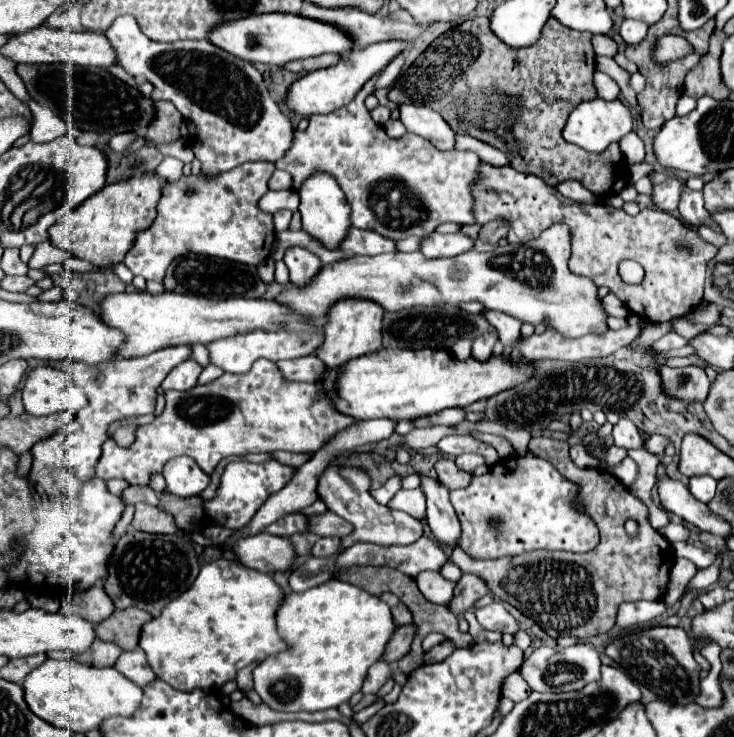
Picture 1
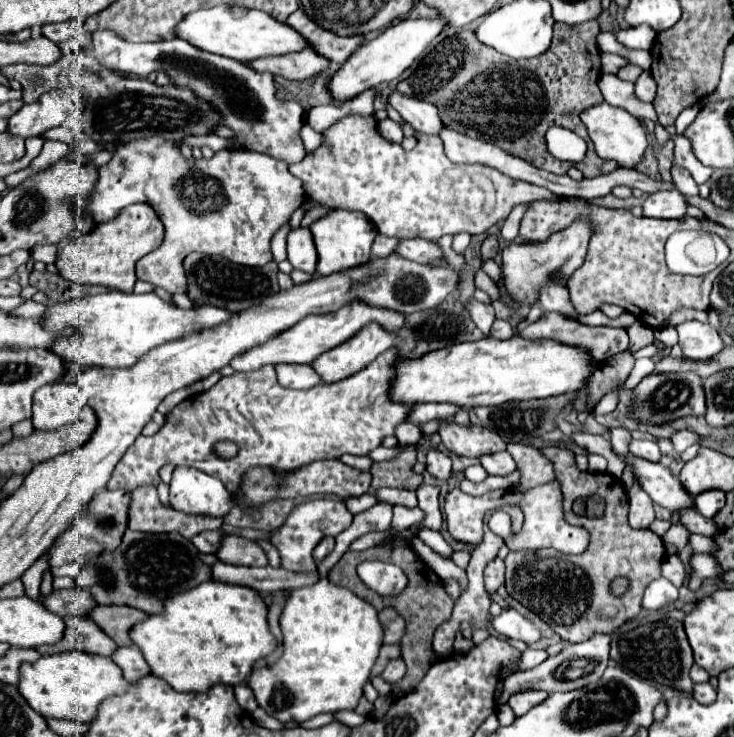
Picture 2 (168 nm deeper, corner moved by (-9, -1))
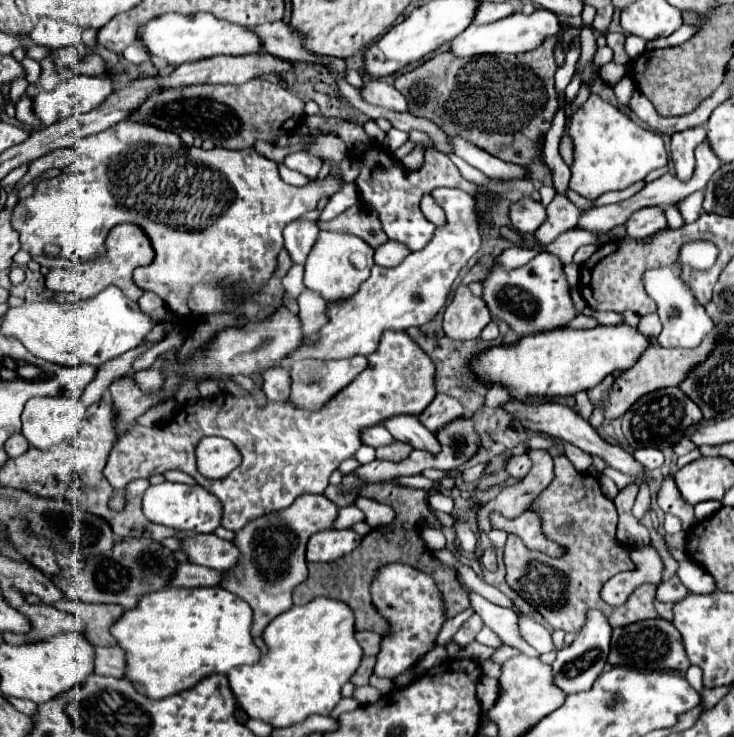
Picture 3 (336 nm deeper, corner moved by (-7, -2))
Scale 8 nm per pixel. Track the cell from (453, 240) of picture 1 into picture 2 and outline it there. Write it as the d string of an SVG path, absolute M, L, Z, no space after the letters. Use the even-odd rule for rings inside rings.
M399 239L393 253L397 253L399 257L407 257L415 263L431 263L443 257L443 251L433 241L425 239Z

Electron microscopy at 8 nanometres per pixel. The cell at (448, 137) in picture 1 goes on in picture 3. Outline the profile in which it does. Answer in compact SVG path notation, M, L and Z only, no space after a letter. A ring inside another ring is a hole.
M367 80L361 94L367 102L375 106L381 106L393 112L409 112L409 104L405 96L399 90L395 90L395 86L385 84L383 80Z

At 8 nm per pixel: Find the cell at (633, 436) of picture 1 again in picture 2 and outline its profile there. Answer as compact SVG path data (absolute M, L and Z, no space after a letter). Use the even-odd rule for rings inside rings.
M633 439L629 451L631 451L635 457L647 459L647 461L659 461L659 459L661 459L659 445L653 443L653 441L647 441L647 439Z

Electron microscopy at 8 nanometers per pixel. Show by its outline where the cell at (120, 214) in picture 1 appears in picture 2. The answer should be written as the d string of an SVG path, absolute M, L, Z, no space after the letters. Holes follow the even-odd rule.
M129 205L115 219L97 225L91 235L69 241L59 251L59 261L55 261L61 277L73 283L91 283L103 285L117 291L133 291L137 281L135 263L147 253L155 251L163 241L163 225L157 219L157 213L149 205Z

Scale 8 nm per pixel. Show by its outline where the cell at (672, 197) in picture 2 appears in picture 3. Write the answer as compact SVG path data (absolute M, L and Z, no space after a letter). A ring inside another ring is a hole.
M647 206L633 212L627 220L627 234L631 238L645 238L663 230L667 226L667 218L661 206Z

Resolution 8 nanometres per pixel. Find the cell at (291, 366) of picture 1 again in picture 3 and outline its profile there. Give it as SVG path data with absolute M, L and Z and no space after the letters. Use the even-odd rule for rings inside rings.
M273 366L263 374L263 392L269 400L287 400L291 394L291 376L285 366Z

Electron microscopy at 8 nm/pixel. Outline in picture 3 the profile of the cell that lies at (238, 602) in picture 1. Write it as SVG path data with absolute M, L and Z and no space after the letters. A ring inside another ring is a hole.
M171 588L147 594L139 606L127 610L111 628L127 654L127 678L159 700L189 690L209 674L227 674L241 664L255 664L261 656L251 636L253 612L239 596L215 588Z

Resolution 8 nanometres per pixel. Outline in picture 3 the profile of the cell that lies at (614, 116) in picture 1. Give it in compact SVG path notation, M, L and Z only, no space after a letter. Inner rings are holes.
M591 94L589 100L573 114L569 134L575 148L569 188L587 200L595 200L599 194L609 190L623 190L643 180L651 170L667 164L667 152L661 136L637 126L629 116L601 100L597 94Z

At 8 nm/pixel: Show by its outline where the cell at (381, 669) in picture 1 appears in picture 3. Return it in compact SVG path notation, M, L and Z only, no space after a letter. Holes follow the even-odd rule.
M391 562L377 568L371 582L371 596L379 614L391 624L391 636L383 638L381 652L377 654L375 674L393 680L435 646L435 636L445 622L441 594L431 576L407 564Z

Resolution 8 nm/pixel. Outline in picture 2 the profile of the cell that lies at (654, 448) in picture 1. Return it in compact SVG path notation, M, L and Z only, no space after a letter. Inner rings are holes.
M679 431L679 433L675 433L673 437L671 437L671 443L673 443L673 449L677 451L677 453L683 453L687 447L691 447L693 443L699 443L699 439L701 439L701 435L697 435L697 433L693 433L693 431Z

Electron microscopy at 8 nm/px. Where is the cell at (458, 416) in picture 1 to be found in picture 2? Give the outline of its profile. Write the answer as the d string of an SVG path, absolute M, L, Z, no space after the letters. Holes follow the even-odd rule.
M409 421L401 423L393 435L397 437L399 443L417 443L419 441L419 429L415 423L409 423Z

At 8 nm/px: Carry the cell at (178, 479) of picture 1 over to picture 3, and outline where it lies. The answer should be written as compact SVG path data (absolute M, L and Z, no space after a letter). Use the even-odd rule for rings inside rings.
M163 482L157 486L149 486L143 496L143 512L151 522L171 526L175 530L195 530L195 532L215 532L221 526L223 518L223 504L215 494L205 490L199 484L177 484L177 482Z

